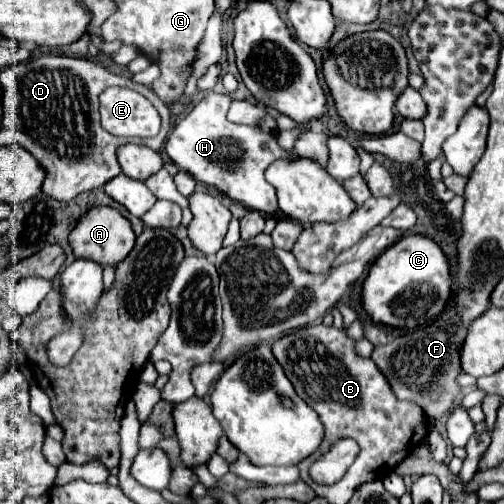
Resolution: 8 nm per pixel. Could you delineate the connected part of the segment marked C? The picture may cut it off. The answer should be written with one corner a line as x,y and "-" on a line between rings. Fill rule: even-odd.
405,234
373,262
363,284
363,308
377,324
419,328
443,312
453,296
451,286
451,262
447,254
429,236

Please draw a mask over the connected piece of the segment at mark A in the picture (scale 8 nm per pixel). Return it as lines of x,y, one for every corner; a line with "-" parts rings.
99,206
99,208
91,208
85,216
81,216
79,224
73,228
71,236
69,236
69,246
75,254
75,258
85,258
85,260
93,260
101,266
113,266
117,268
119,262
123,262
123,258
129,256
129,252
135,246
135,232
131,230
131,224
125,216
121,216
121,212
117,212
115,208
109,206

